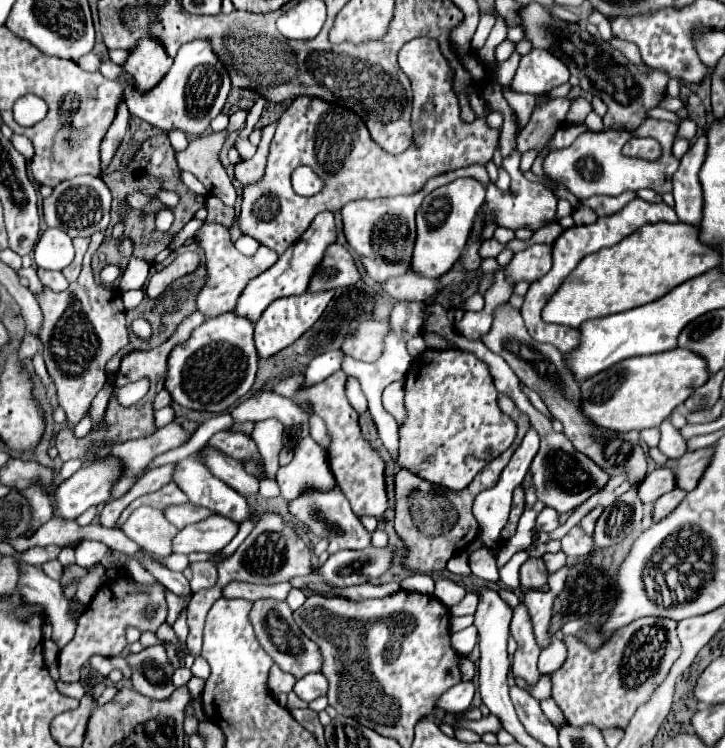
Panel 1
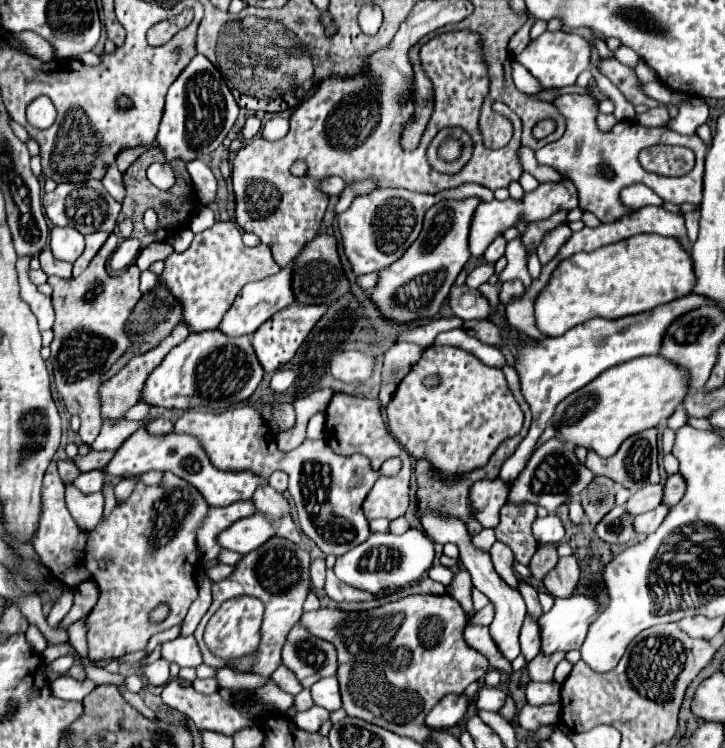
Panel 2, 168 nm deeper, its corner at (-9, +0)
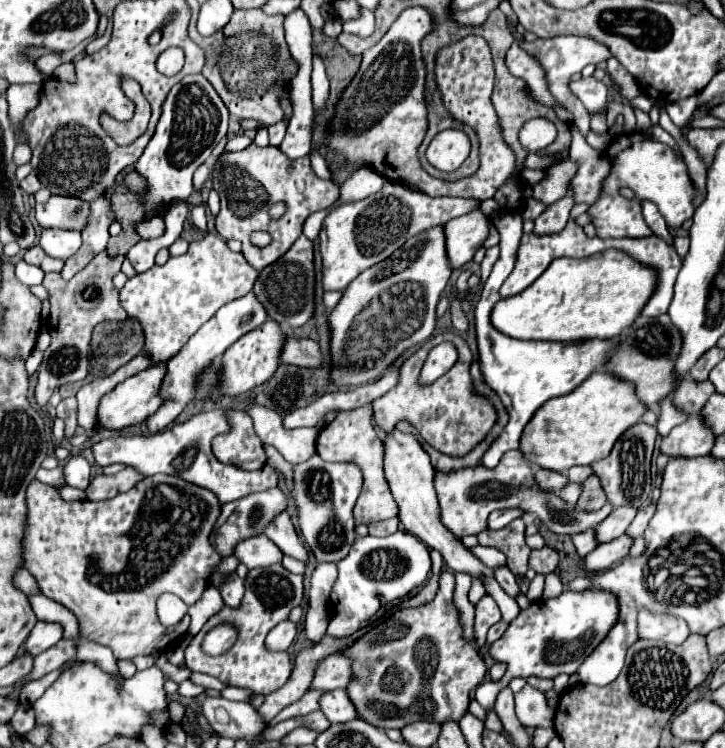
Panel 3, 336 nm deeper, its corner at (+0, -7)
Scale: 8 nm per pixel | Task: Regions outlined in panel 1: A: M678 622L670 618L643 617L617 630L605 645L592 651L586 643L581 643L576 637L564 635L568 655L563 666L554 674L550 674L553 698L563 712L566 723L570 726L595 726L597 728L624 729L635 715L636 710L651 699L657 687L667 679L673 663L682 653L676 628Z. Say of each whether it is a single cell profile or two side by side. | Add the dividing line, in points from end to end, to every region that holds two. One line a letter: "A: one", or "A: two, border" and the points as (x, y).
A: one

